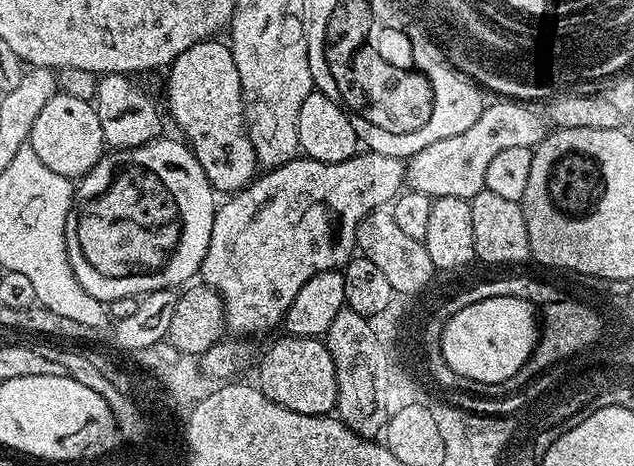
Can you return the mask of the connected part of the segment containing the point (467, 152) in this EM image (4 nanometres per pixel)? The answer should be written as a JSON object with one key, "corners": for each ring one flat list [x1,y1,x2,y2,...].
{"corners":[[495,99,497,101,484,104,481,115,473,127,461,131,461,135,449,135,449,139,437,139,437,143,429,143,429,147,421,147,412,157,406,158,407,185,410,188,429,195,432,199,437,197,465,197,470,199,485,188,485,170,489,168,490,161,501,151,508,147,534,147,547,136,549,129,543,121,531,109,518,105,515,101,503,101,507,99]]}

